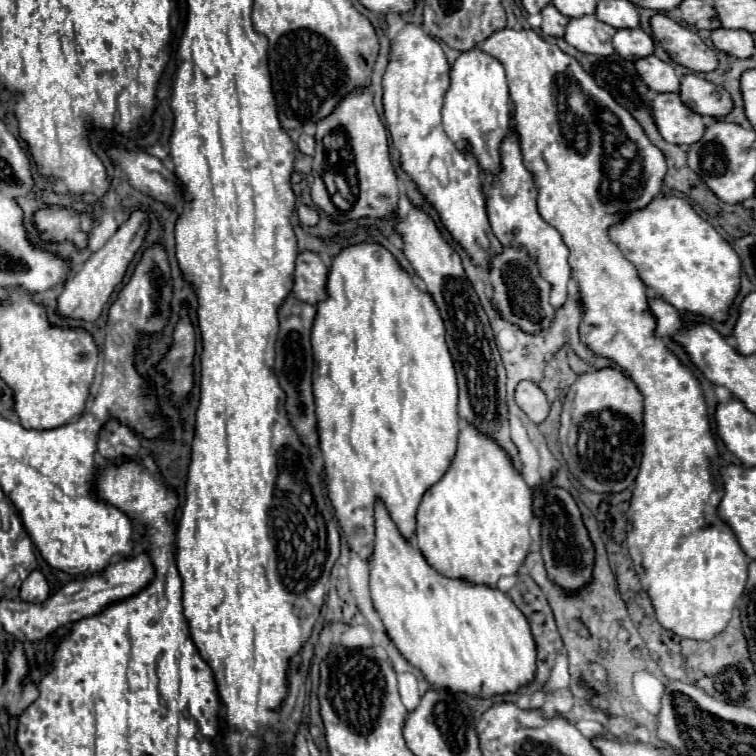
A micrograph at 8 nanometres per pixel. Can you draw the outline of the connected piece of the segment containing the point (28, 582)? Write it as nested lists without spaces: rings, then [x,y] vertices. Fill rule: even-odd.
[[[33,570],[21,584],[21,600],[43,602],[49,596],[49,584],[39,570]]]

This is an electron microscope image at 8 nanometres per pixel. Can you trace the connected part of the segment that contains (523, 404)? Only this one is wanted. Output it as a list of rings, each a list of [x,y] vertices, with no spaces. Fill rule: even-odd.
[[[521,382],[515,390],[515,402],[517,406],[537,424],[545,422],[549,416],[549,402],[545,392],[533,384],[533,382]]]

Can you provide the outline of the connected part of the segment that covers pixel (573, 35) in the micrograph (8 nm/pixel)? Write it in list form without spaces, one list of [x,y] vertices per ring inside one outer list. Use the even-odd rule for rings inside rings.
[[[581,16],[569,20],[563,38],[579,52],[609,56],[613,54],[613,46],[611,46],[613,34],[615,34],[613,26],[599,22],[595,16]]]

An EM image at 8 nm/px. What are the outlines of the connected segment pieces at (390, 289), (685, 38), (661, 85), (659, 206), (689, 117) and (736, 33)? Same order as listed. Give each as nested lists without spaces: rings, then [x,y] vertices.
[[[349,244],[345,246],[333,260],[327,276],[327,298],[317,304],[317,316],[313,322],[311,332],[311,346],[313,346],[313,394],[315,394],[315,406],[317,406],[317,426],[319,426],[319,444],[323,452],[325,462],[325,474],[327,474],[327,492],[329,500],[335,508],[335,516],[345,532],[345,538],[349,542],[349,548],[357,552],[363,560],[367,560],[373,552],[373,538],[375,538],[375,526],[373,526],[373,502],[375,498],[381,498],[393,518],[393,522],[399,526],[399,532],[405,538],[411,538],[415,532],[415,512],[421,502],[421,496],[427,488],[431,488],[445,472],[455,456],[457,448],[457,434],[459,434],[459,414],[457,414],[457,378],[453,368],[453,358],[449,354],[447,342],[445,342],[445,324],[439,314],[439,308],[435,306],[435,300],[429,292],[419,290],[413,284],[413,278],[401,268],[397,258],[381,244]]]
[[[655,14],[649,24],[655,40],[671,56],[673,62],[693,72],[711,72],[717,68],[715,50],[707,48],[693,30],[673,22],[665,14]]]
[[[645,56],[635,62],[635,70],[643,82],[655,92],[679,92],[679,78],[671,64],[659,60],[657,56]]]
[[[659,196],[651,206],[629,214],[619,226],[611,226],[609,234],[655,296],[663,298],[683,314],[693,314],[711,322],[725,322],[729,318],[729,310],[741,288],[741,260],[729,242],[707,220],[703,220],[689,202],[673,196]]]
[[[657,94],[651,102],[653,118],[659,128],[659,134],[677,146],[691,146],[699,142],[705,130],[703,116],[687,108],[679,94]]]
[[[715,28],[715,30],[711,30],[711,40],[717,50],[723,50],[735,58],[749,58],[755,50],[753,36],[747,30]]]

